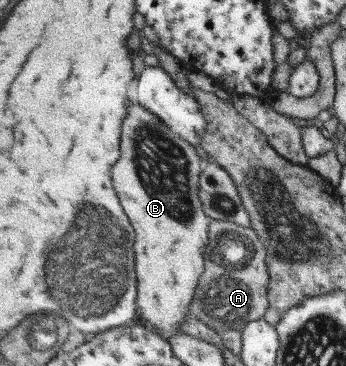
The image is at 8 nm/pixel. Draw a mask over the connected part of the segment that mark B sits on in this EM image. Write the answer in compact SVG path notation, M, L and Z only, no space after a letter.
M128 102L129 114L123 122L123 158L115 164L115 190L119 190L119 198L123 202L123 208L127 210L127 216L131 218L133 226L136 230L136 239L134 250L136 252L136 274L139 277L139 308L141 312L140 322L145 323L147 326L153 328L155 332L159 333L163 338L169 340L173 335L178 335L184 332L182 326L190 316L190 304L194 301L195 293L198 292L200 278L206 269L206 259L208 257L209 247L213 243L211 238L210 221L211 217L206 215L205 207L200 199L200 177L201 172L201 158L195 150L195 145L187 142L180 134L174 133L167 123L159 118L153 111L144 107L141 103Z

